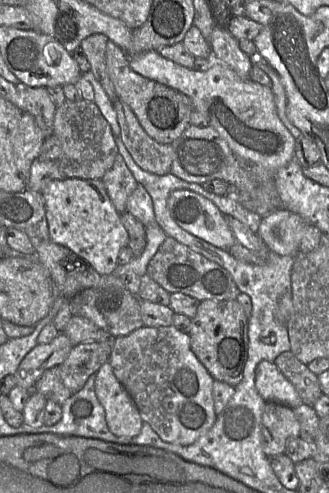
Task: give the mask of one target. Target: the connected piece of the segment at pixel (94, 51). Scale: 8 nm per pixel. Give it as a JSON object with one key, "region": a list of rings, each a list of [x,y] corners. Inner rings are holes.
{"region":[[[92,34],[81,41],[80,47],[90,64],[90,71],[114,103],[118,97],[108,75],[105,60],[105,50],[108,41],[109,39],[103,34]]]}

